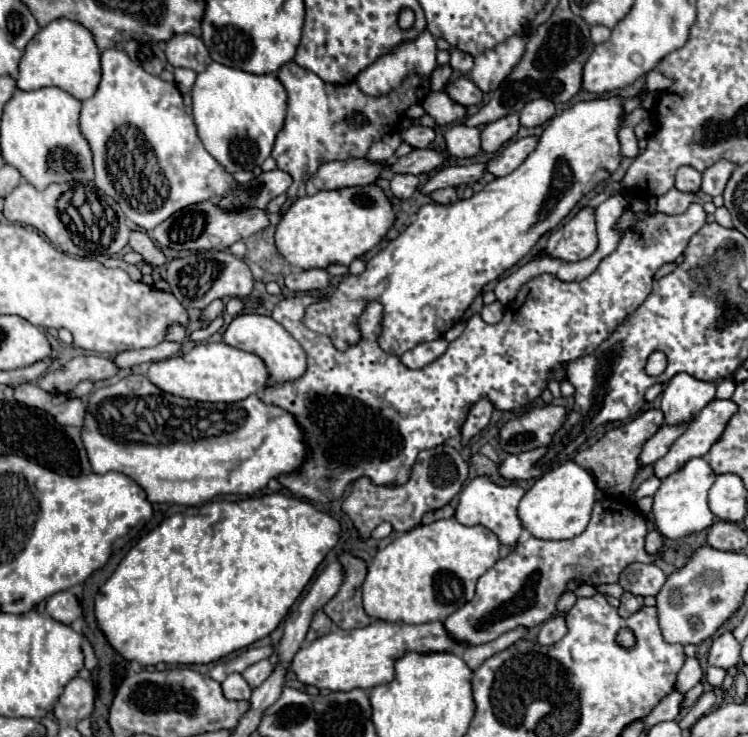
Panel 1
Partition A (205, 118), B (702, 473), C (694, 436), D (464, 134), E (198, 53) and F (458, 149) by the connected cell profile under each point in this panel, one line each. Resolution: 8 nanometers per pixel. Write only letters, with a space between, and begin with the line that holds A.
A
B
C
D F
E

